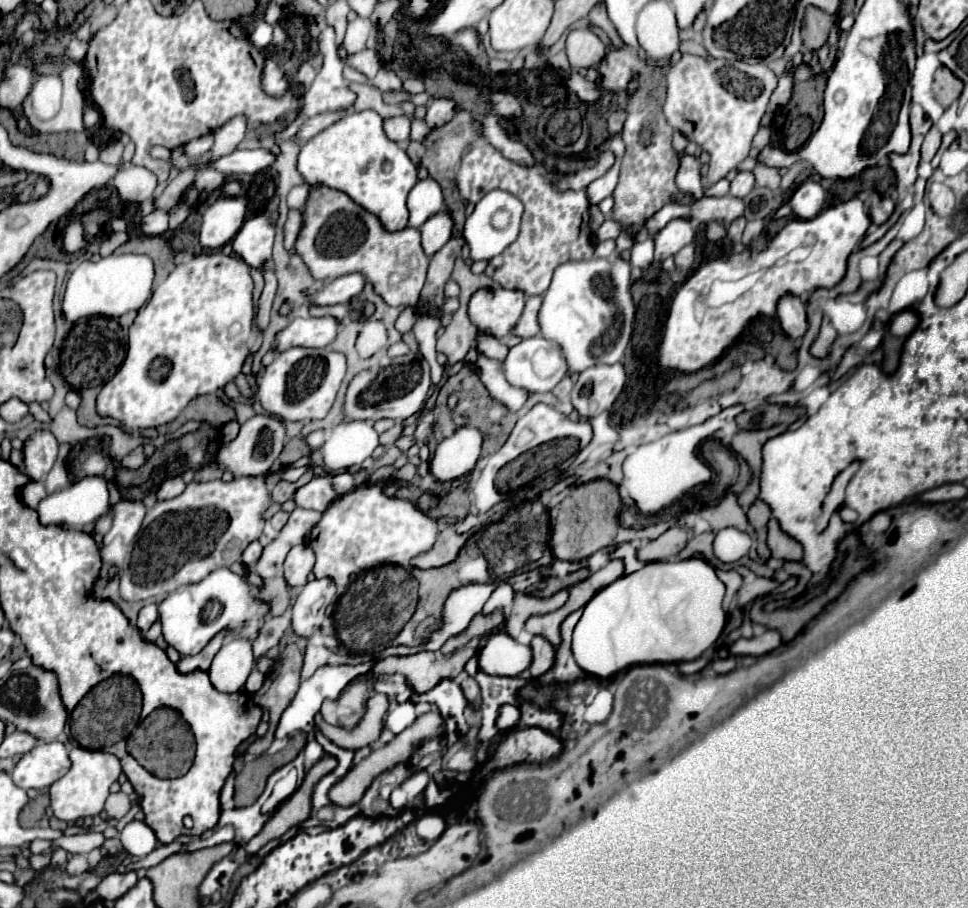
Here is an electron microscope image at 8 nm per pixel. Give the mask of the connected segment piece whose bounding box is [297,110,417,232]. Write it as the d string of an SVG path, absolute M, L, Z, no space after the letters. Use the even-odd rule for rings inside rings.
M353 112L307 140L299 152L297 170L311 186L323 184L351 196L355 204L375 214L387 232L397 232L407 226L409 210L405 200L417 184L417 168L407 152L385 136L383 118L377 112Z

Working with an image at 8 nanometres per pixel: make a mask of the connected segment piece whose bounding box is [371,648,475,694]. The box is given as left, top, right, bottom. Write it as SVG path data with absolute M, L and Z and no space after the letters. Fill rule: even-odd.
M461 648L449 658L441 658L435 652L417 652L413 656L389 656L379 660L371 672L381 674L403 674L413 684L417 694L429 692L439 684L439 680L455 678L463 672L469 658L475 656L475 650Z

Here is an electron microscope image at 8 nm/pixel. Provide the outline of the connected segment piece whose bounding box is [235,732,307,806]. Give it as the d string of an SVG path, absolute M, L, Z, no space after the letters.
M299 732L295 738L289 740L289 744L275 756L265 756L257 758L253 762L247 762L243 770L235 778L235 806L251 806L255 800L263 794L267 778L279 768L291 762L301 748L305 746L307 734Z

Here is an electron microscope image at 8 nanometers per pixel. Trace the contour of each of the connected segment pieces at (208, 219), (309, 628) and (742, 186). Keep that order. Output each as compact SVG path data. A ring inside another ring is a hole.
M225 196L213 202L205 214L199 232L199 242L205 248L225 246L241 228L247 212L245 196Z
M313 580L303 586L293 604L293 632L301 638L309 638L317 632L327 618L327 608L335 602L335 582L333 580Z
M739 172L739 174L731 180L731 190L729 190L729 194L735 196L735 198L743 198L743 196L747 196L747 194L753 190L753 184L755 184L753 172Z

